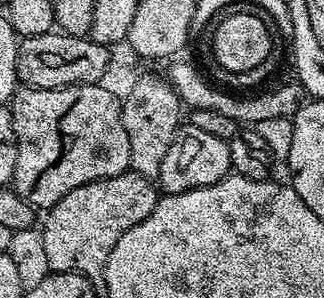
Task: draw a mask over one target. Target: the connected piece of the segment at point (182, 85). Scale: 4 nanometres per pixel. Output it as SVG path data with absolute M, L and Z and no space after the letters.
M173 59L168 62L167 80L169 86L176 91L182 106L188 107L190 110L219 111L219 115L227 115L227 119L238 122L242 126L256 127L259 123L263 123L263 119L292 118L303 104L303 90L300 84L281 85L274 93L257 91L252 95L238 95L236 92L226 91L214 84L193 61L194 66L189 61L181 60L185 59Z

